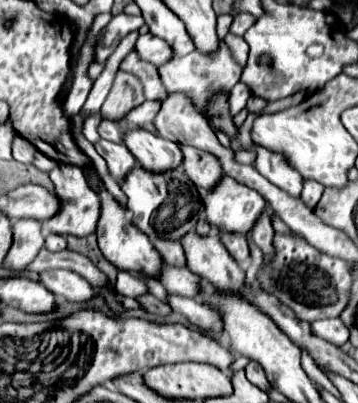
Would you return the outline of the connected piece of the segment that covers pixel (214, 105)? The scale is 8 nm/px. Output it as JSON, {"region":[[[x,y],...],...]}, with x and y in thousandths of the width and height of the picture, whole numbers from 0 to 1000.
{"region":[[[592,236],[592,256],[581,256],[581,290],[592,315],[615,315],[615,325],[626,325],[642,350],[659,345],[665,315],[654,310],[654,290],[642,280],[637,236]]]}

